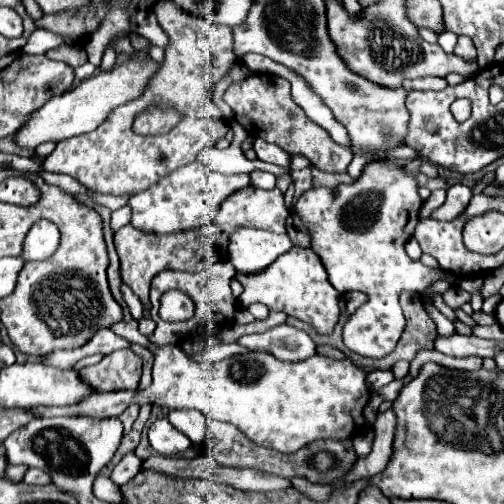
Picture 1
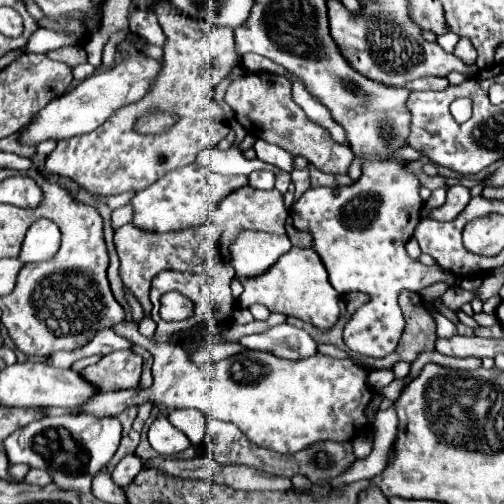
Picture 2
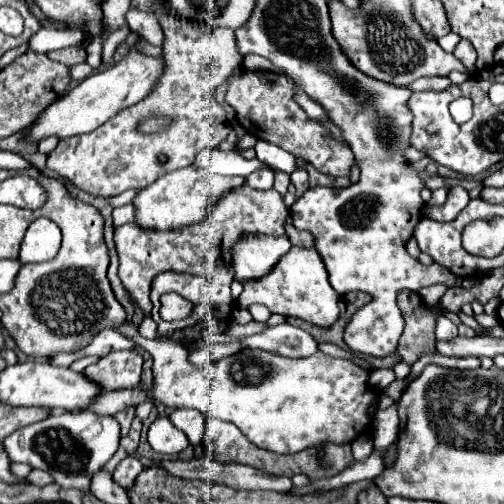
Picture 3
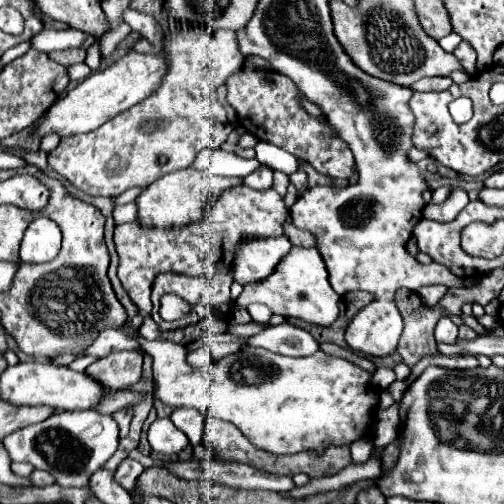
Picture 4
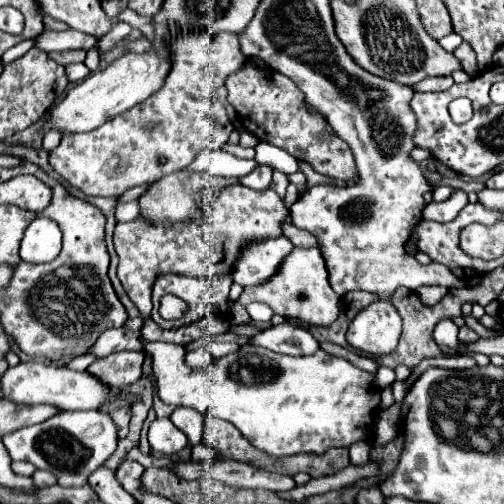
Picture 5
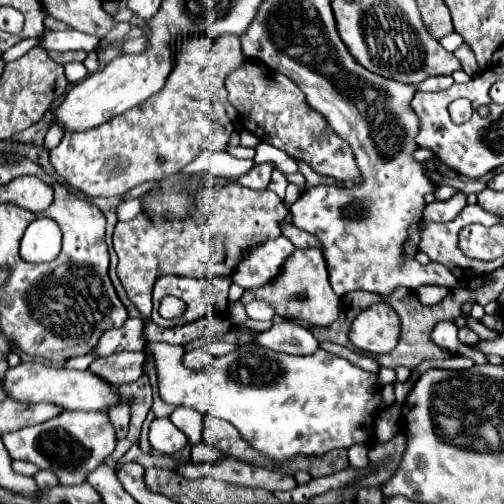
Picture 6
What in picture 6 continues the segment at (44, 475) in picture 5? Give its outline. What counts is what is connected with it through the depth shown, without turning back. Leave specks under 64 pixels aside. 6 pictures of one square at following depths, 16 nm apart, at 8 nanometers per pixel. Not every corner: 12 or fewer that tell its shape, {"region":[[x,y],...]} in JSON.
{"region":[[40,470],[34,476],[42,490],[60,484],[52,472]]}

